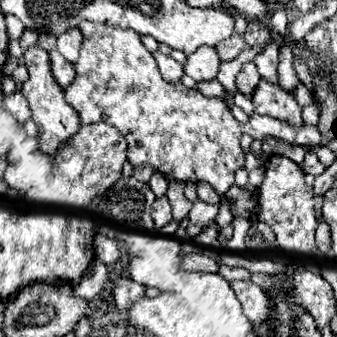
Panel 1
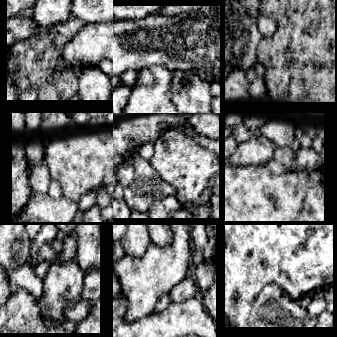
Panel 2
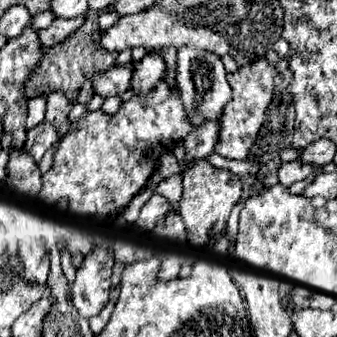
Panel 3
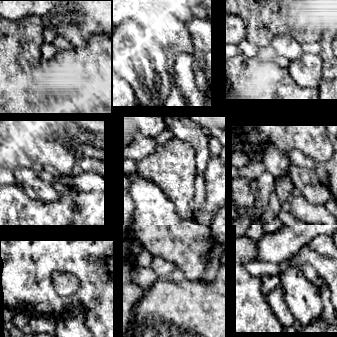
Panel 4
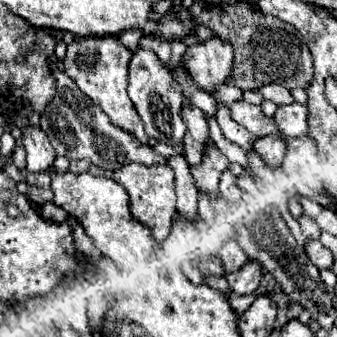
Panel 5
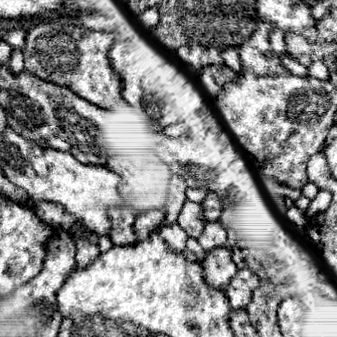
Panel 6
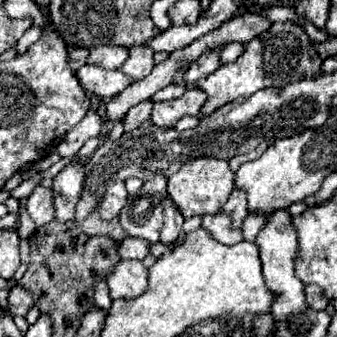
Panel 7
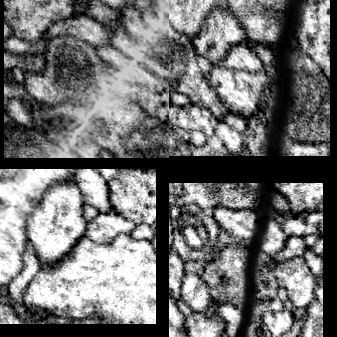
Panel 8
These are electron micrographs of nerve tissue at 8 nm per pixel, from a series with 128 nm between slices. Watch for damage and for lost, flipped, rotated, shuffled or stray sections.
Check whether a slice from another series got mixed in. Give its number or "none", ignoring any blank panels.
none

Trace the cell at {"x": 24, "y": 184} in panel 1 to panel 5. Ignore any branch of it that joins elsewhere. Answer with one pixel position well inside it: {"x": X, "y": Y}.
{"x": 40, "y": 155}

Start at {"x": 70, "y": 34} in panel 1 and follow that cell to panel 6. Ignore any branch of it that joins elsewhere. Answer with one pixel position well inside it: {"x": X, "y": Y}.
{"x": 148, "y": 106}

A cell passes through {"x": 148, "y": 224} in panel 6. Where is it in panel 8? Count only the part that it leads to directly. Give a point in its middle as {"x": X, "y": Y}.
{"x": 103, "y": 229}

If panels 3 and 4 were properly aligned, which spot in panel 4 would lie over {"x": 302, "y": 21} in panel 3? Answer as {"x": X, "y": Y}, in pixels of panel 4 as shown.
{"x": 33, "y": 19}

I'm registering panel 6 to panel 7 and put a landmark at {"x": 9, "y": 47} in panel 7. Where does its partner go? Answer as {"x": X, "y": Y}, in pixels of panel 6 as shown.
{"x": 307, "y": 59}

